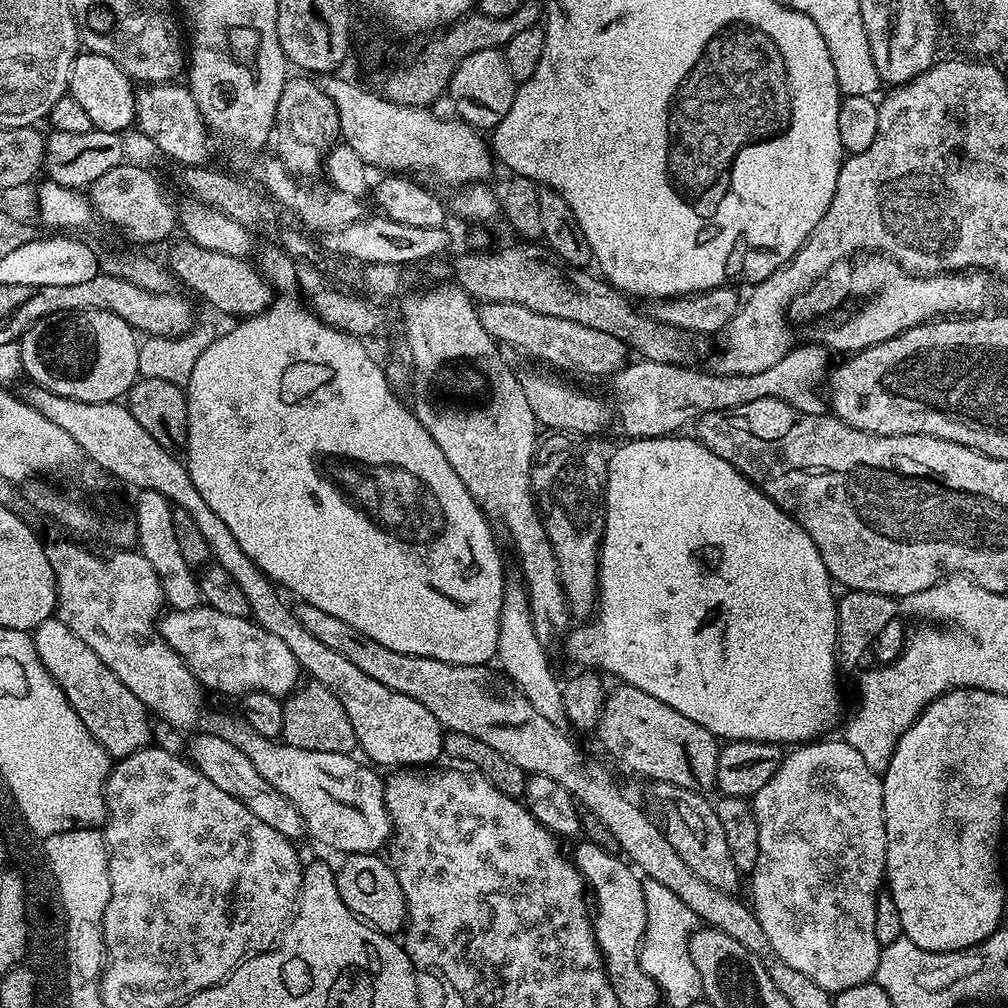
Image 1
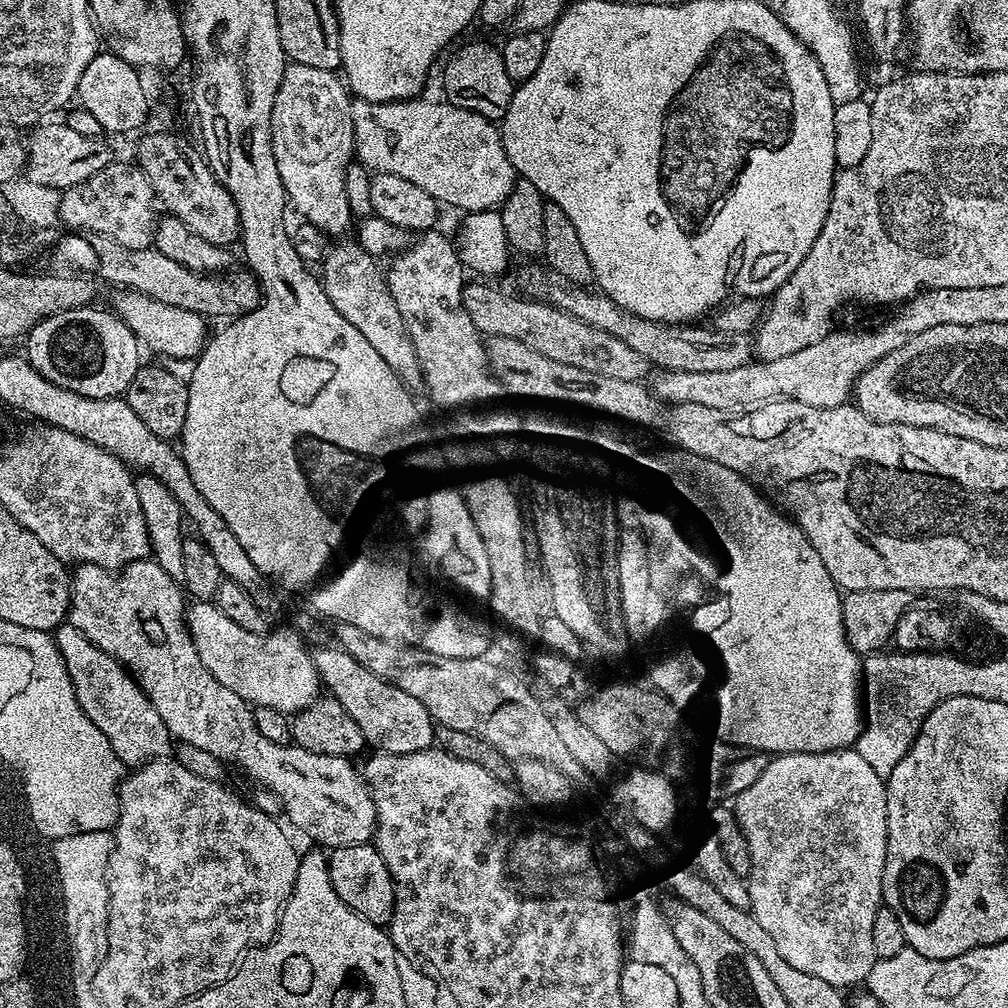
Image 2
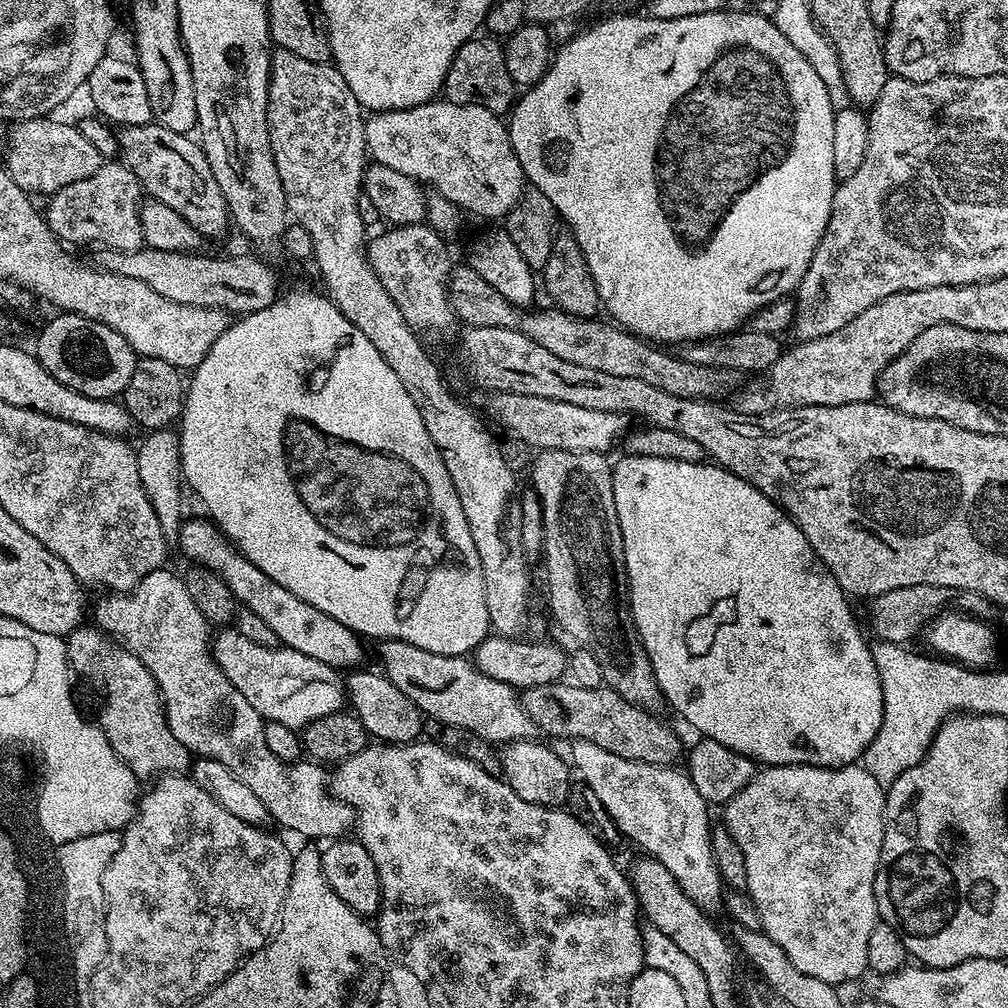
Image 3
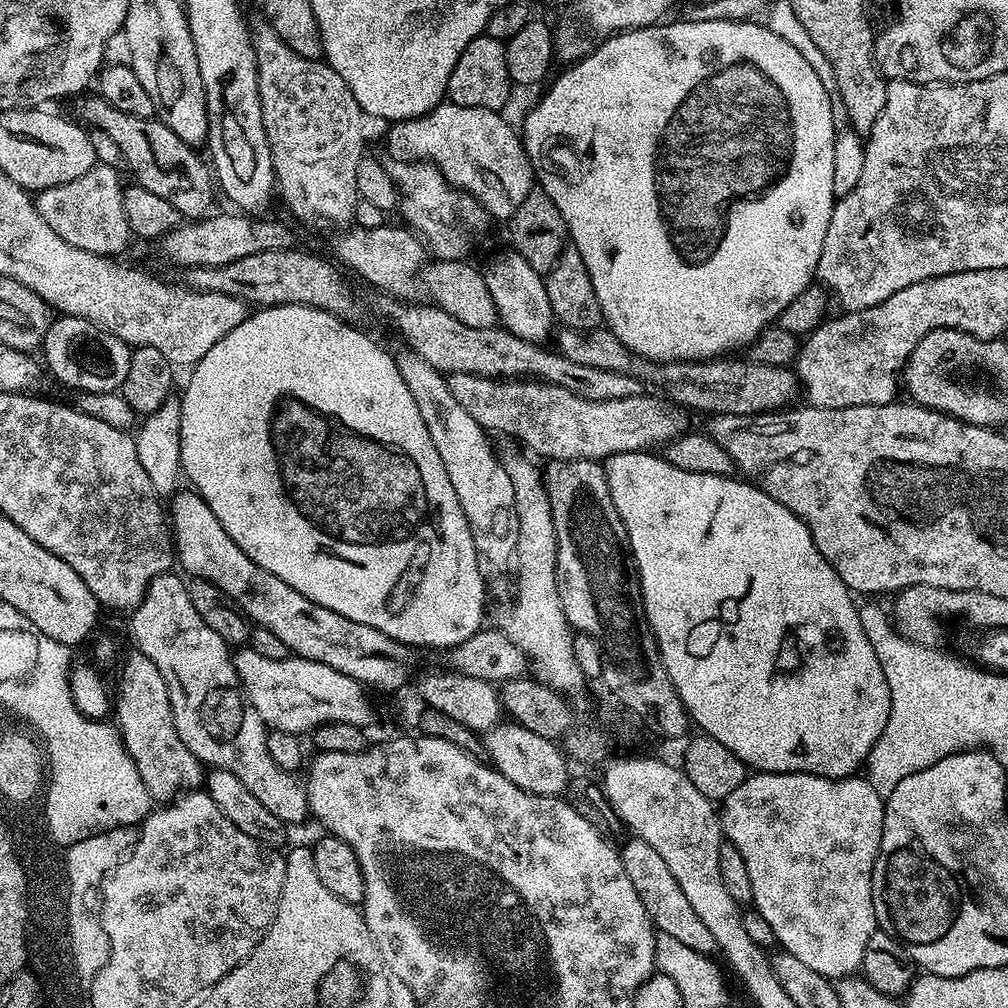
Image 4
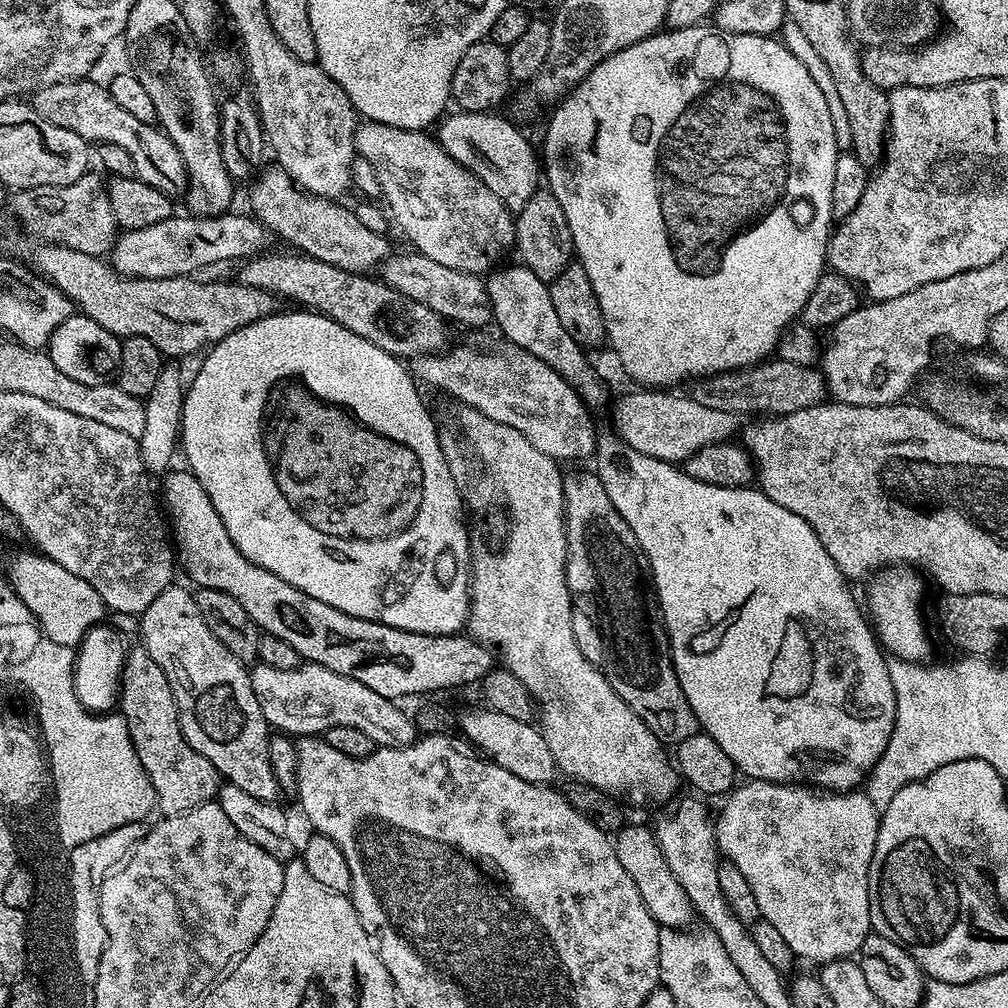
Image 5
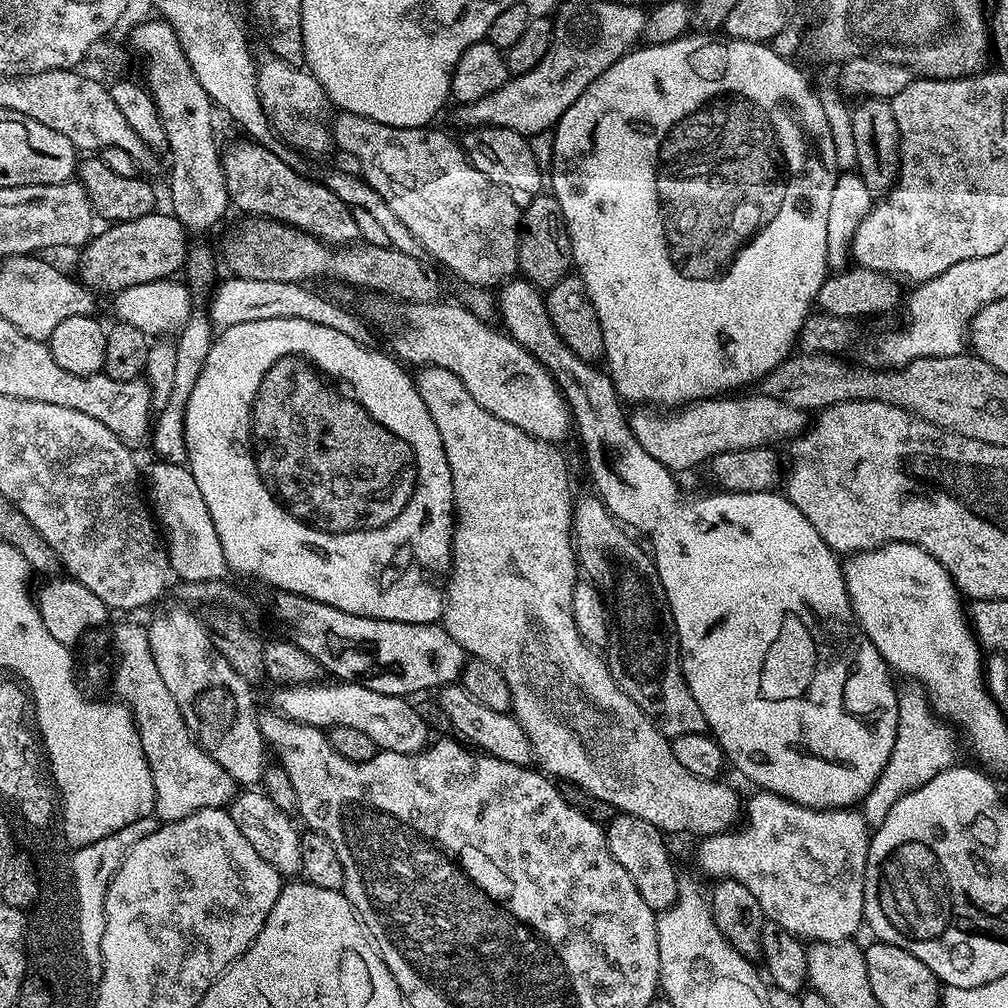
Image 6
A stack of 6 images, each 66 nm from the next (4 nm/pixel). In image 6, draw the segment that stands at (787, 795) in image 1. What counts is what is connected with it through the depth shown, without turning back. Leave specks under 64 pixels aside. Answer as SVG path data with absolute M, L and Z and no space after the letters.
M771 794L763 797L765 800L747 801L746 819L735 830L719 832L716 836L706 836L699 841L696 848L696 864L716 880L733 880L742 882L754 898L758 898L758 906L771 923L782 926L790 934L800 937L804 942L819 942L822 944L843 944L851 941L852 936L864 924L864 883L866 882L866 862L868 861L868 841L870 829L864 821L864 813L852 808L807 808L801 804L793 804L791 800L782 800Z

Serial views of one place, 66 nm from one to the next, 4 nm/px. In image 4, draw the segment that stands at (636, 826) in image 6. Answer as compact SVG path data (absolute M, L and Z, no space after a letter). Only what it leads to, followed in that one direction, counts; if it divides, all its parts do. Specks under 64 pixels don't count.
M628 838L619 853L622 867L630 877L634 890L638 890L638 898L642 898L642 906L646 906L646 914L650 914L656 931L670 934L670 938L682 942L682 946L690 946L690 950L698 950L705 954L715 953L717 946L713 934L710 934L702 918L694 914L686 894L682 894L682 886L678 886L674 874L670 874L666 861L656 853L654 846L650 846L650 842L645 840Z

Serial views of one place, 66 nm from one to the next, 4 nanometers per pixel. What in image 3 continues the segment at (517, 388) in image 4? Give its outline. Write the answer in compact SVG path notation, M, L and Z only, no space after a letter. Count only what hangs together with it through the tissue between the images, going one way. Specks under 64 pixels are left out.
M492 392L489 395L488 412L504 428L509 428L532 450L578 450L579 452L611 453L611 448L623 441L630 428L625 413L606 410L586 410L583 406L570 406L570 402L558 402L554 398L534 398L534 394L510 394Z

